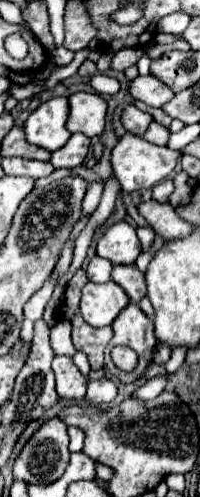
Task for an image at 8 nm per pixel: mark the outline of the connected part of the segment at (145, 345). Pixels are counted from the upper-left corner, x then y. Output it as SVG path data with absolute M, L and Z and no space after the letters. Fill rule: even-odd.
M128 305L118 317L116 321L112 323L112 329L114 329L114 337L110 339L110 345L106 347L106 353L104 353L104 367L110 375L114 375L116 379L120 379L122 383L134 383L138 381L150 361L152 361L152 355L154 355L154 347L156 347L156 337L154 337L154 325L152 325L152 319L146 317L138 305ZM116 345L126 345L126 347L132 347L136 353L138 353L138 367L136 371L132 373L124 373L120 371L112 359L110 359L110 349L116 347Z

